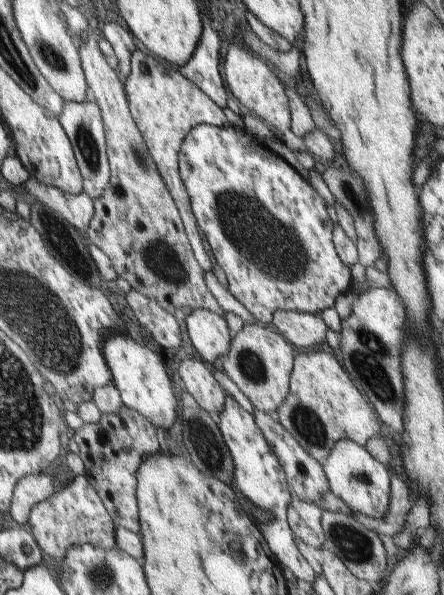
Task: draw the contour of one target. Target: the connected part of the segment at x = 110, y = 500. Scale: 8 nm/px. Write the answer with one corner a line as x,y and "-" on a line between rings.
123,406
117,413
102,414
98,424
84,424
75,431
79,454
87,468
87,476
109,510
118,528
127,528
141,534
138,504
138,471
151,454
161,451
156,425
136,409

